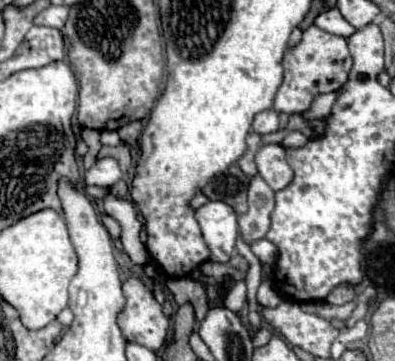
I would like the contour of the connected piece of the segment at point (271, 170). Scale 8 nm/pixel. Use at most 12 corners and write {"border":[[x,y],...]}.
{"border":[[266,144],[256,154],[258,174],[276,192],[292,182],[284,148]]}

